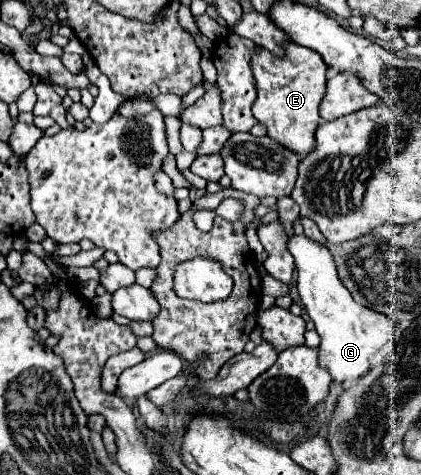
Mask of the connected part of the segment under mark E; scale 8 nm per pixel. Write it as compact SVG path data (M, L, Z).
M290 42L286 46L286 56L278 58L266 50L260 50L252 58L252 72L256 78L258 98L252 106L252 112L260 124L266 126L268 136L292 150L300 158L316 150L314 132L320 126L320 102L326 94L326 62L322 56L310 48Z

